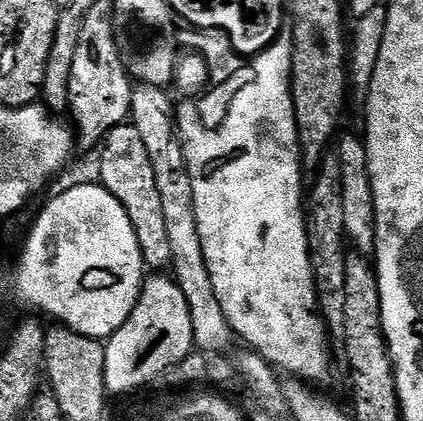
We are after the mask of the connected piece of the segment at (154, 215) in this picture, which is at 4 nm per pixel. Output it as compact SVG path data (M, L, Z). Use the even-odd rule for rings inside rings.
M133 125L115 127L101 144L103 156L99 159L101 185L125 209L133 229L137 233L139 248L143 254L144 264L151 269L171 267L171 250L169 233L165 229L165 213L161 209L161 193L157 193L157 177L153 177L153 165L149 161L149 152L141 141L141 133Z

